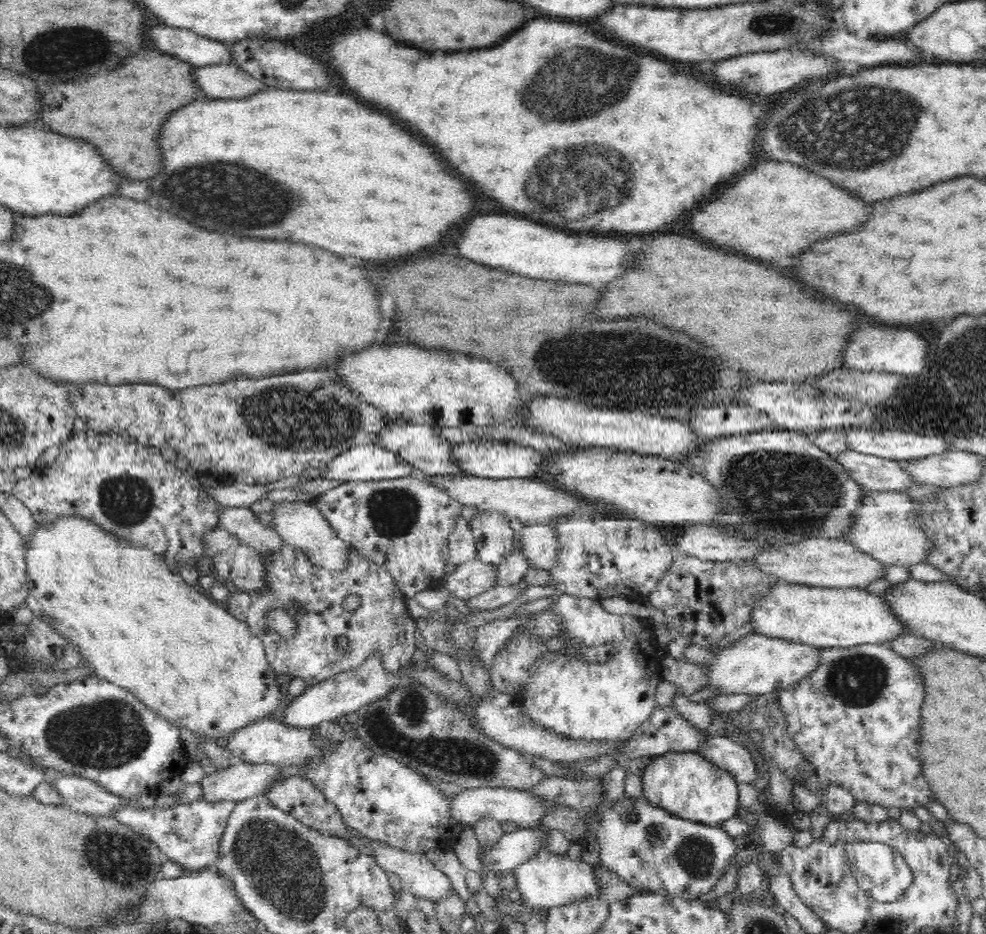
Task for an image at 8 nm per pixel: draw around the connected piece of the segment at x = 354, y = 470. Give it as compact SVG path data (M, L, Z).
M375 443L354 446L317 472L329 480L350 482L406 478L417 470L398 453Z

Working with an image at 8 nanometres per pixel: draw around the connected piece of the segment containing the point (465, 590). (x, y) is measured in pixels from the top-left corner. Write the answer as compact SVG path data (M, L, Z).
M478 559L460 566L456 565L454 572L443 580L440 585L452 591L454 596L466 601L498 586L498 567Z

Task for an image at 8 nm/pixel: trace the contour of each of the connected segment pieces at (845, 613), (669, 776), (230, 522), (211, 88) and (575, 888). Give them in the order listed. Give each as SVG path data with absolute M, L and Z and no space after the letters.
M798 583L774 586L762 604L752 610L750 622L760 634L824 648L883 645L911 633L882 595L876 596L866 589L826 588Z
M670 752L653 756L644 768L644 797L671 815L719 826L739 812L738 782L730 772L694 752Z
M224 508L220 513L220 525L240 539L241 543L259 551L264 556L278 552L286 546L280 533L260 524L249 508Z
M236 64L197 67L194 79L212 100L242 100L271 87Z
M546 851L537 853L535 858L532 858L527 864L518 866L514 869L516 873L516 887L520 889L522 893L522 906L528 908L546 909L549 910L552 907L566 906L566 904L578 904L580 902L586 902L590 898L602 898L602 882L598 878L598 874L594 872L594 866L585 862L584 860L568 860L566 856L559 854L550 854Z

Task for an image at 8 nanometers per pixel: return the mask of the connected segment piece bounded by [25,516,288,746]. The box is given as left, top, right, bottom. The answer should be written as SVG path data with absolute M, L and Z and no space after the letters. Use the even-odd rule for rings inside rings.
M66 516L58 522L54 522L52 526L40 523L40 528L34 534L32 542L26 544L26 571L28 571L28 580L26 580L28 596L25 603L34 615L44 615L49 620L54 620L58 632L62 632L62 635L72 639L72 644L78 646L80 654L84 655L84 664L82 665L92 667L96 671L96 676L104 678L110 683L122 685L146 706L150 706L150 709L158 713L161 718L176 727L194 731L204 739L226 746L231 737L235 736L235 732L252 727L265 719L275 720L272 719L272 716L279 710L286 708L288 702L285 701L285 691L276 682L278 674L270 666L262 639L250 629L250 625L246 621L234 617L223 603L215 602L211 597L200 594L182 576L170 570L166 559L158 553L154 553L148 548L130 546L85 518Z

